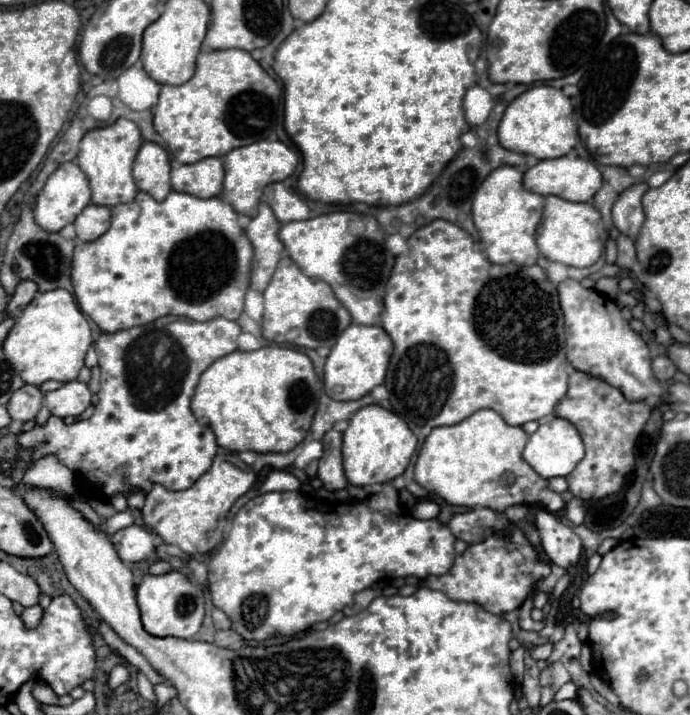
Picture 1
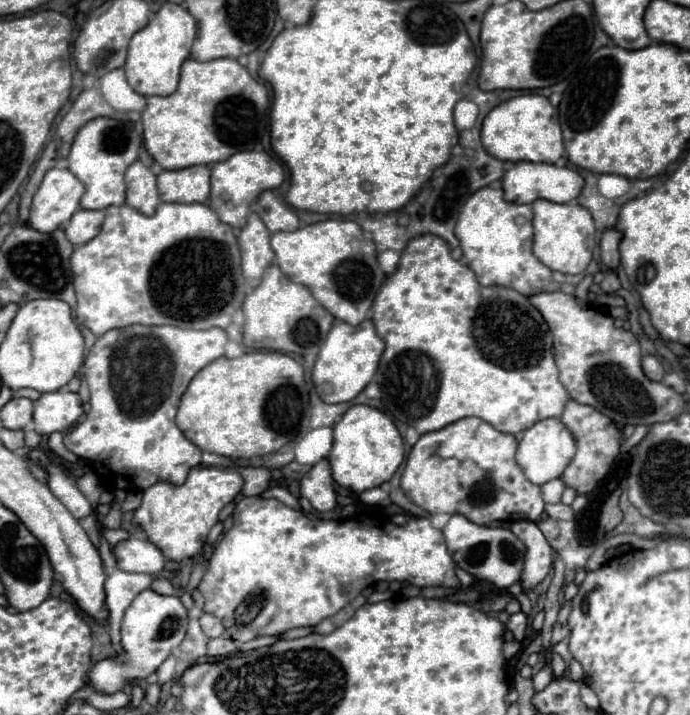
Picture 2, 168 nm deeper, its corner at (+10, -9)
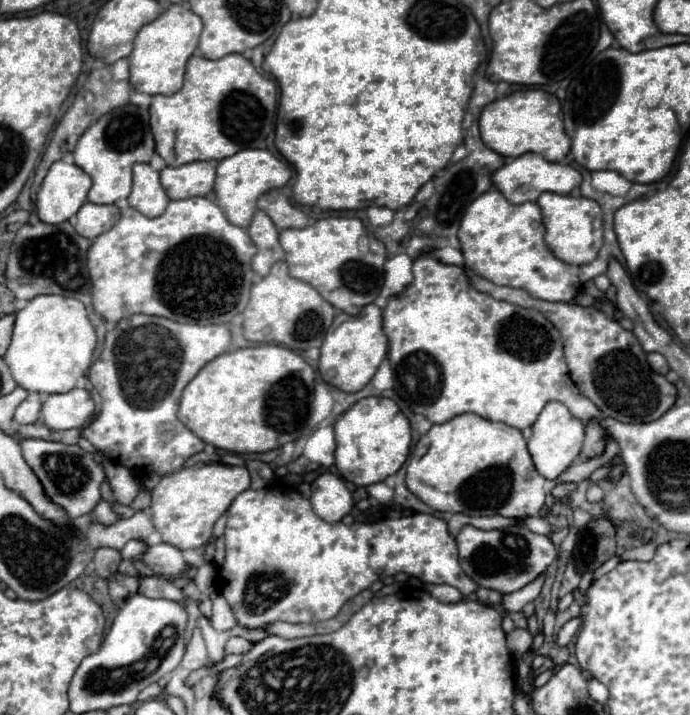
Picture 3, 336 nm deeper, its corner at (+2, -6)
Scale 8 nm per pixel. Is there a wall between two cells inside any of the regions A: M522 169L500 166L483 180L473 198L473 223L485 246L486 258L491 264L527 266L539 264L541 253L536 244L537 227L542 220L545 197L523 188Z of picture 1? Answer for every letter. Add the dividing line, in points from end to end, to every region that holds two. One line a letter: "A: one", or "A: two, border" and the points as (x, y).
A: one

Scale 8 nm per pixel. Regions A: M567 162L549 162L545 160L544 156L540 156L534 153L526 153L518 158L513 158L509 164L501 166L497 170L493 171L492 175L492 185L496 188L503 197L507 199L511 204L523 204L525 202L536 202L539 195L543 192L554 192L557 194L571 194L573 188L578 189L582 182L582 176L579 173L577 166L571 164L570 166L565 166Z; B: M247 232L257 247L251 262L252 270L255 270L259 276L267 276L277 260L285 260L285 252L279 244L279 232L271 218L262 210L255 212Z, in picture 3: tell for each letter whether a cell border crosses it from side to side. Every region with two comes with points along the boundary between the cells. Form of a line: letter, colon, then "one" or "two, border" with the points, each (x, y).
A: one
B: one

